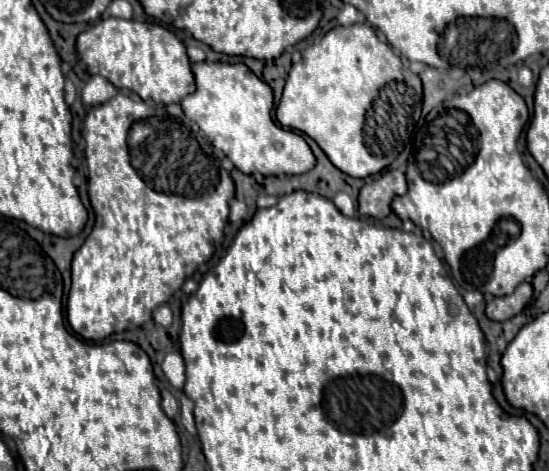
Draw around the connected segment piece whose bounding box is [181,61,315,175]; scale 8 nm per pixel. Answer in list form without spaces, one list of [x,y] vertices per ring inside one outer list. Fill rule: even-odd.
[[[193,63],[193,75],[195,75],[195,93],[185,97],[181,101],[183,113],[199,125],[199,129],[209,137],[215,149],[223,151],[233,165],[243,173],[263,173],[263,175],[299,175],[307,173],[315,165],[315,155],[305,143],[305,139],[289,129],[279,127],[271,119],[273,109],[273,91],[269,85],[265,85],[261,79],[257,79],[243,63]]]

